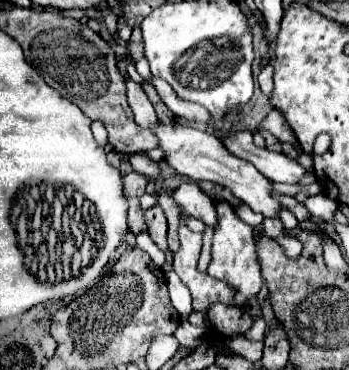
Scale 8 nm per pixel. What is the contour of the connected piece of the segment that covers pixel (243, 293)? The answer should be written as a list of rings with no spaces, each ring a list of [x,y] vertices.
[[[215,200],[217,214],[219,214],[219,224],[215,226],[215,236],[213,236],[213,248],[211,248],[211,264],[207,268],[207,274],[227,282],[235,290],[235,306],[243,308],[245,302],[253,296],[263,286],[263,276],[261,276],[261,266],[255,254],[255,240],[253,240],[253,228],[239,220],[235,216],[233,208],[225,200]]]

